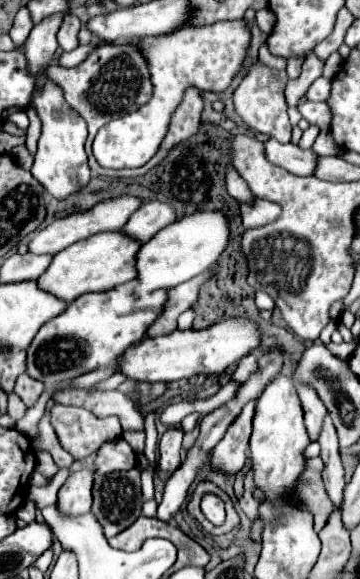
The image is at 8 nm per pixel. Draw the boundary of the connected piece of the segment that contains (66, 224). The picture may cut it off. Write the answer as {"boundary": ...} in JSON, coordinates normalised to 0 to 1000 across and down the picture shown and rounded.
{"boundary":[[[331,337],[331,340],[314,340],[314,344],[292,344],[281,351],[269,351],[264,358],[253,358],[247,364],[219,364],[219,368],[203,368],[192,375],[169,375],[169,378],[153,378],[142,389],[131,389],[119,399],[108,399],[86,420],[81,420],[81,434],[86,437],[164,437],[175,434],[181,427],[225,416],[225,413],[242,413],[253,409],[258,402],[275,402],[275,399],[336,399],[342,389],[358,382],[364,368],[375,368],[375,361],[386,361],[386,354],[397,354],[397,344],[375,340],[375,337]]]}

